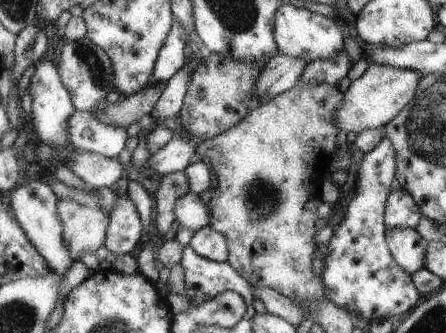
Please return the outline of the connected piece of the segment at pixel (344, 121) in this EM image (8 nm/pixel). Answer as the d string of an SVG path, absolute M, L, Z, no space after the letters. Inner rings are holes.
M367 64L365 72L351 81L343 93L343 100L335 109L333 120L347 133L360 133L368 128L383 127L415 97L417 86L424 74L406 69Z

